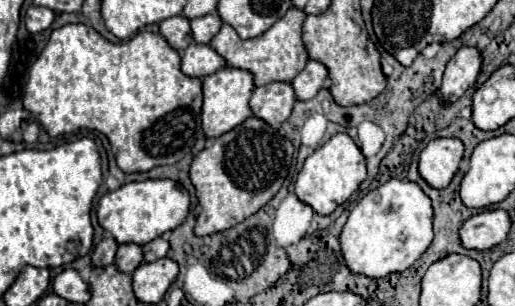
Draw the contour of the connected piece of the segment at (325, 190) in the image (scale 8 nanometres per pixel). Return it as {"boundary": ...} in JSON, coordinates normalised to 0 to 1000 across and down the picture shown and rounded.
{"boundary":[[[650,438],[627,477],[619,477],[588,536],[577,595],[573,634],[581,654],[600,667],[616,699],[643,699],[654,673],[662,673],[713,582],[709,510],[697,477],[685,464],[678,438]]]}

